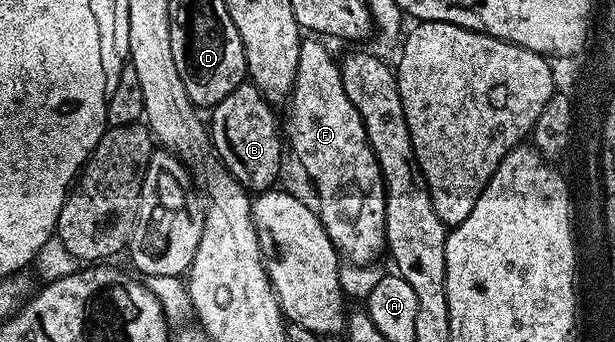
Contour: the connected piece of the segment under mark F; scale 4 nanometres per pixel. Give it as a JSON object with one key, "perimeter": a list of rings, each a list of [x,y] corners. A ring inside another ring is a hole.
{"perimeter":[[[303,39],[299,43],[299,62],[297,63],[297,75],[295,76],[295,85],[291,88],[291,96],[289,98],[289,106],[291,105],[291,122],[288,125],[285,125],[285,137],[289,142],[289,149],[295,152],[295,157],[299,160],[299,165],[301,168],[307,172],[307,177],[309,180],[315,184],[315,193],[319,196],[319,205],[317,204],[317,212],[319,219],[323,224],[325,231],[332,244],[335,245],[335,248],[339,250],[340,254],[344,258],[347,257],[352,266],[355,267],[367,267],[372,263],[375,263],[375,260],[379,256],[384,256],[385,246],[387,244],[387,192],[383,190],[383,176],[379,170],[379,164],[377,159],[373,155],[371,150],[371,144],[367,142],[367,132],[363,126],[363,120],[361,115],[357,111],[357,107],[353,107],[353,103],[349,103],[349,99],[345,95],[343,90],[343,84],[339,78],[339,66],[333,60],[331,62],[331,53],[322,45],[324,42],[319,39]]]}

